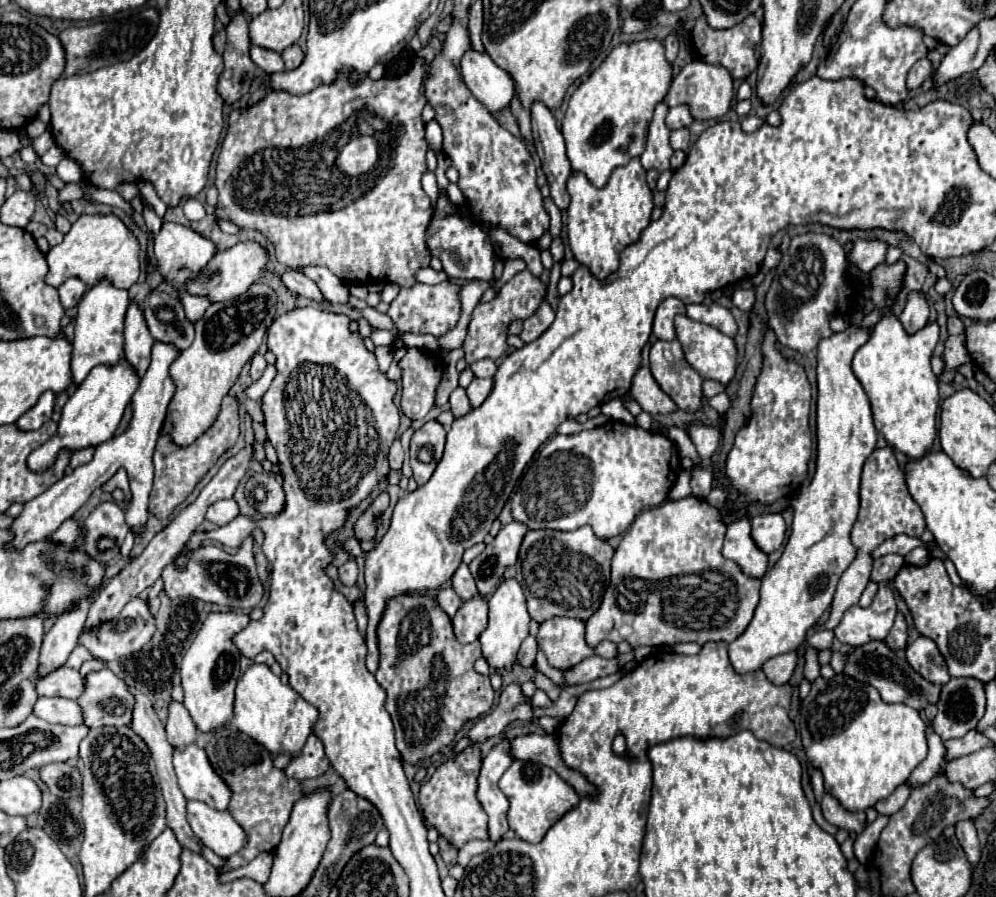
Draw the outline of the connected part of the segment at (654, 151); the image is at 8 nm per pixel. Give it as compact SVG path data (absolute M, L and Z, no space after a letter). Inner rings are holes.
M659 101L655 107L655 115L653 121L649 123L649 131L647 131L647 147L641 155L641 165L643 169L657 169L657 171L665 171L669 169L669 159L673 155L673 149L669 145L669 127L665 125L665 117L667 117L667 103Z

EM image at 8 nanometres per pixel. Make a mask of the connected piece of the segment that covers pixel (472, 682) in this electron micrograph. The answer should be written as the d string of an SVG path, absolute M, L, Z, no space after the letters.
M401 595L399 599L391 599L377 635L381 661L375 679L387 691L385 709L395 725L401 759L417 765L451 745L469 721L475 721L491 709L495 691L489 677L473 669L473 663L481 657L481 645L479 641L461 645L453 635L447 613L427 595Z

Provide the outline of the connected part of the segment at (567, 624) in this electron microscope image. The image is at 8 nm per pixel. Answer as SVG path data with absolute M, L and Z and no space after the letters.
M553 617L541 623L537 643L547 655L551 667L567 671L593 655L585 641L585 621L573 617Z

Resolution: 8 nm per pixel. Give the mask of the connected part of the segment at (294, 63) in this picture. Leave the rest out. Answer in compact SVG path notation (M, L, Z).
M291 45L291 47L287 47L281 55L283 55L283 61L285 61L285 69L287 69L287 71L299 67L301 61L303 61L303 57L305 57L299 45Z

